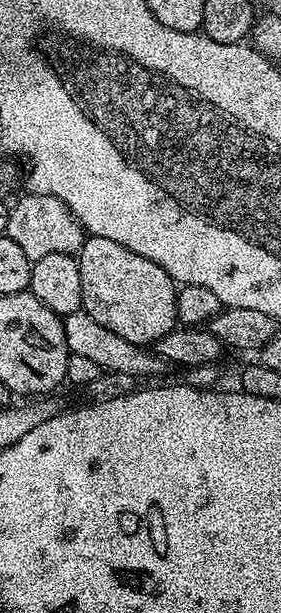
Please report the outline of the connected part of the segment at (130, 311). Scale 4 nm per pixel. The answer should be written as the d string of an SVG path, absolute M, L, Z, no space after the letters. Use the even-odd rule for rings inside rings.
M89 236L80 248L77 263L83 276L82 307L115 336L148 347L178 325L178 287L172 276L147 256L131 252L131 248L115 244L115 240Z

